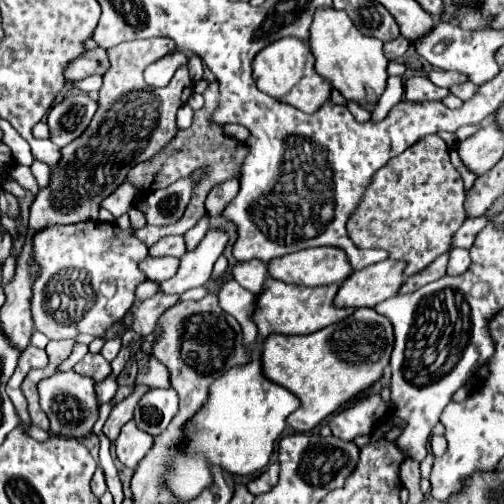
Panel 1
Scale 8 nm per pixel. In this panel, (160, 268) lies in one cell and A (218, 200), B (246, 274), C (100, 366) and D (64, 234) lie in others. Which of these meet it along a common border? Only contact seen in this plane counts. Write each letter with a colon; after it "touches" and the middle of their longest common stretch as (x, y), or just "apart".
A: apart
B: apart
C: apart
D: touches (140, 268)

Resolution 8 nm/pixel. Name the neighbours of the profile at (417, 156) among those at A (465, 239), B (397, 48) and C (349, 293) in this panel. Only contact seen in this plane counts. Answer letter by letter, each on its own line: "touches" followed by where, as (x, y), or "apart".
A: touches (454, 233)
B: apart
C: touches (401, 260)

